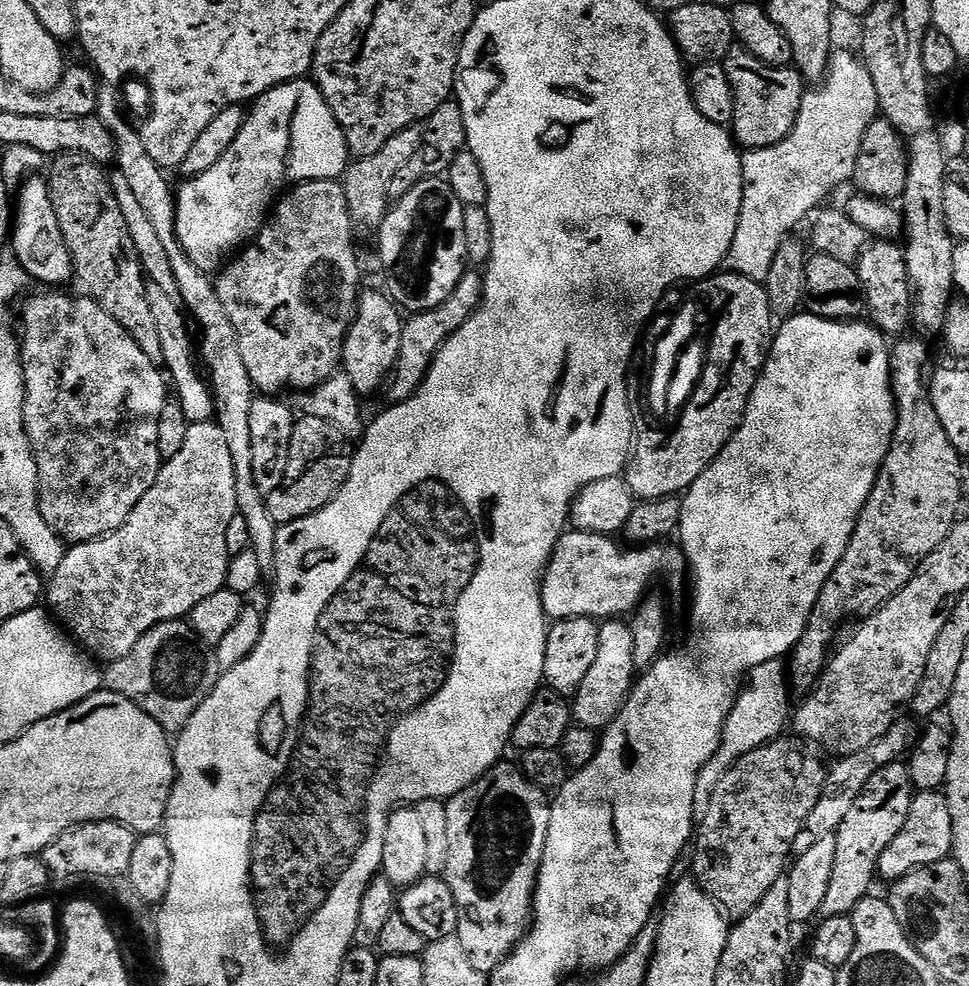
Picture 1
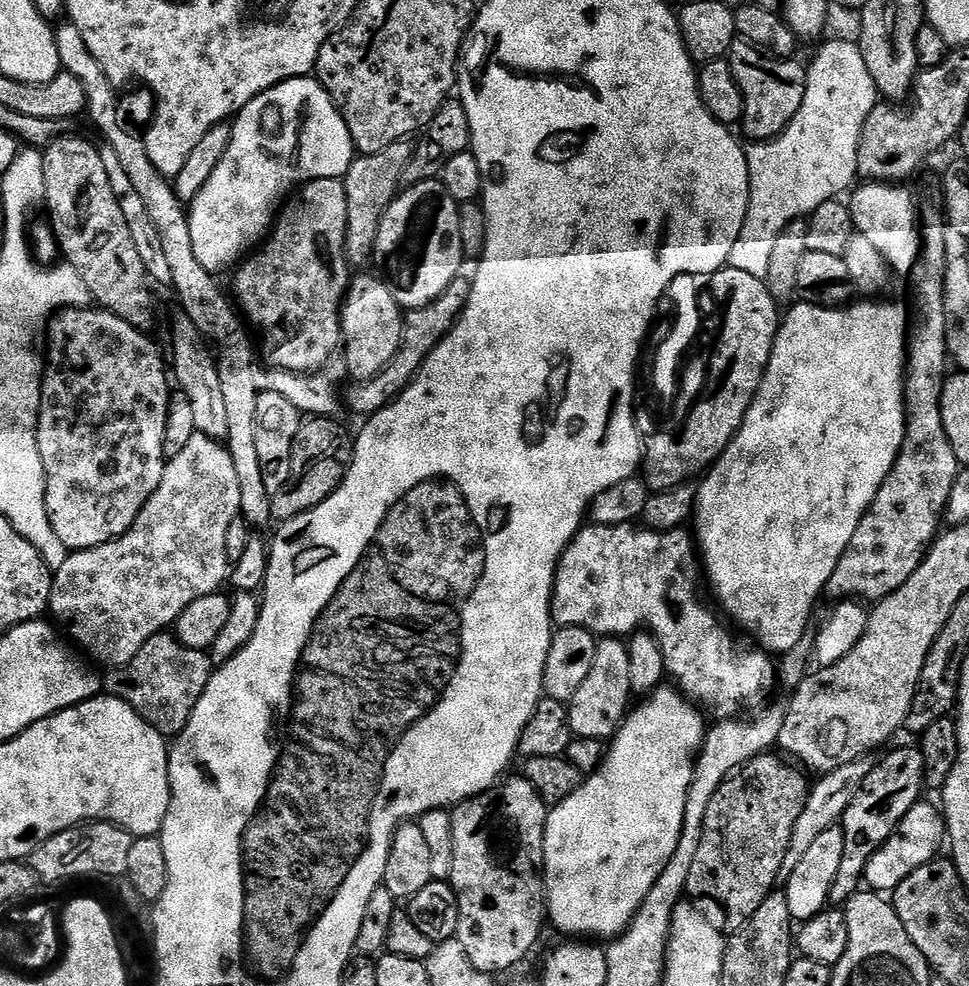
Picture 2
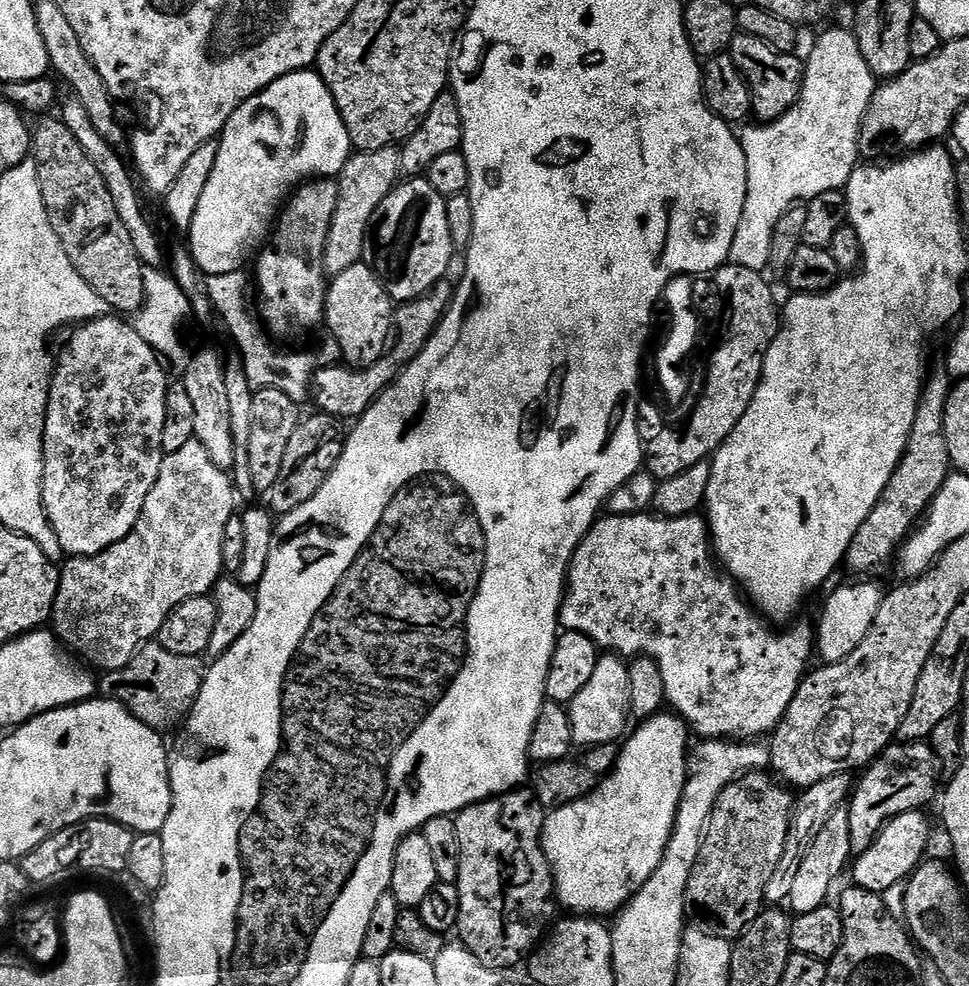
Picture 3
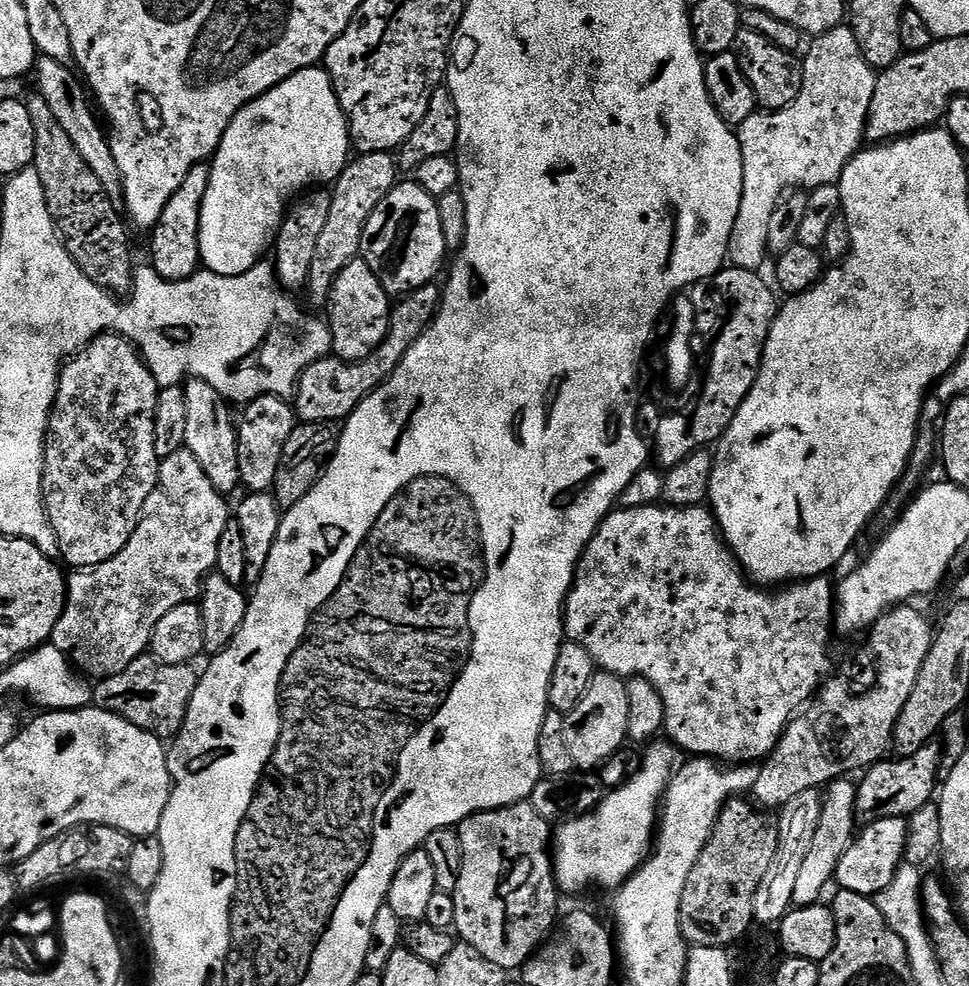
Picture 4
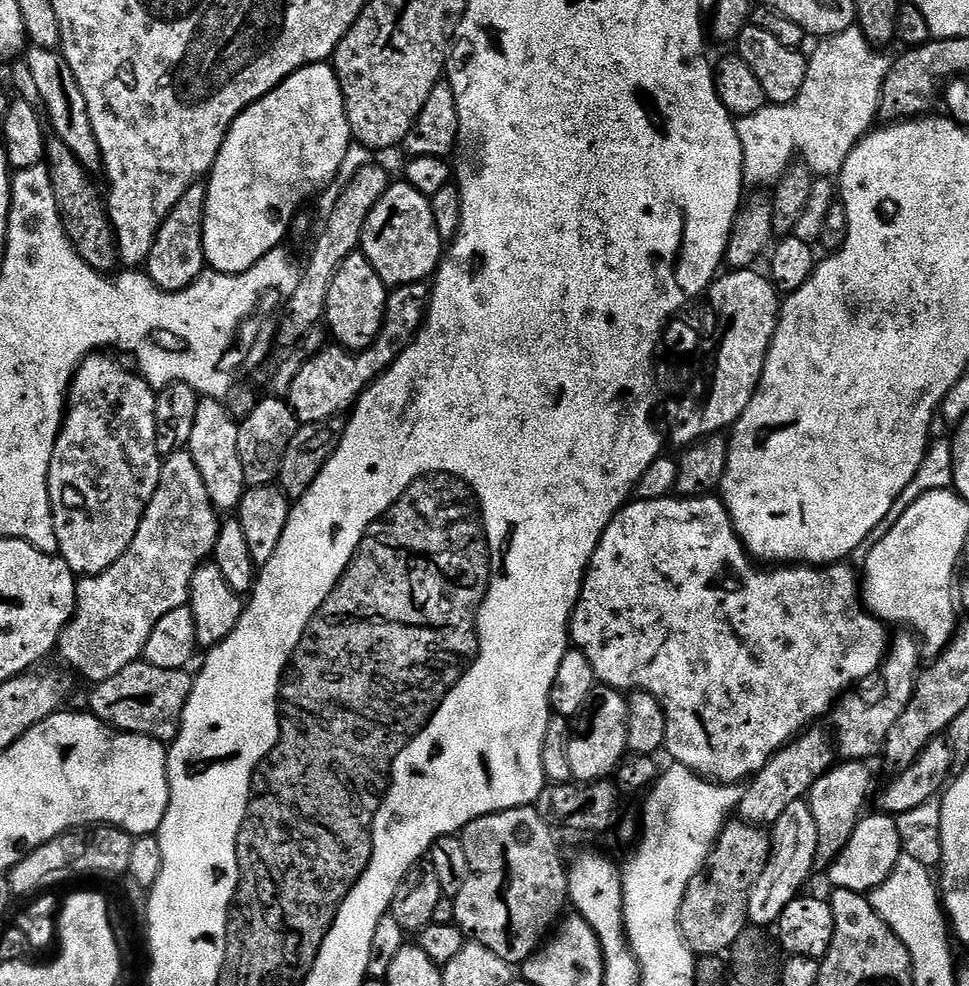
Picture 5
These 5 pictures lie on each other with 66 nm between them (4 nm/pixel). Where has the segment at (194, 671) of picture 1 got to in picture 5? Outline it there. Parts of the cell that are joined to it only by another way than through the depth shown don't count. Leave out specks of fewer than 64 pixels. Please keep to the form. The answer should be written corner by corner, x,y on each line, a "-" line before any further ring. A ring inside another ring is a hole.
143,662
126,666
126,670
118,670
118,674
91,689
91,715
120,732
133,732
151,740
171,742
180,730
184,707
188,695
192,693
193,677
188,674
182,668
162,670
162,666
150,666

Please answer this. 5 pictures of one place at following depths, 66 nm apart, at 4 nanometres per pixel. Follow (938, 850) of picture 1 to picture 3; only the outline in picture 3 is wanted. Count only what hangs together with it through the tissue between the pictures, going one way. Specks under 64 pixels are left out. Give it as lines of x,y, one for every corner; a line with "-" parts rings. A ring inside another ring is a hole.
917,810
898,814
898,818
890,821
877,834
871,846
855,857
850,868
851,883
857,888
865,888
881,894
890,890
890,886
904,884
908,877
920,867
926,856
924,851
932,840
932,824
924,815
923,811

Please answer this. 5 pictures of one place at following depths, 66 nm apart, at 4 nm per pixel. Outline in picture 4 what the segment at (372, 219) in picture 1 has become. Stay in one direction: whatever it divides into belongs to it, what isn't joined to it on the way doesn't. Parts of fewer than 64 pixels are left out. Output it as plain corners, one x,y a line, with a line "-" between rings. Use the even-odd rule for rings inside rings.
361,152
349,159
348,165
341,170
340,177
335,180
330,192
330,214
326,218
322,235
318,238
318,250
314,252
314,262
308,275
306,293
314,303
327,305
338,274
342,274
351,260
360,256
360,243
366,222
370,214
374,214
378,202
382,202
382,198
386,198
386,194
390,194
392,187
398,183
396,172
398,173
398,160
390,152

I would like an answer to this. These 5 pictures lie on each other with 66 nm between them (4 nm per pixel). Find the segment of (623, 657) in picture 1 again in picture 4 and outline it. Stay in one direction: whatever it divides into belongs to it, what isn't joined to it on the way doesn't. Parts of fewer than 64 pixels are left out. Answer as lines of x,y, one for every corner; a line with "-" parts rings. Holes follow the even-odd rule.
597,671
590,686
586,686
586,694
582,694
582,702
578,702
578,706
574,706
574,710
566,716
566,746
570,746
573,769
584,774
591,773
618,749
625,747
629,718
630,702
626,699
625,677
616,676
613,672

